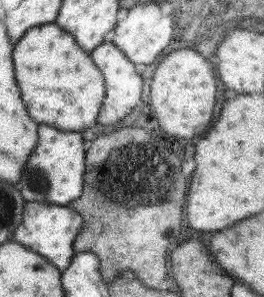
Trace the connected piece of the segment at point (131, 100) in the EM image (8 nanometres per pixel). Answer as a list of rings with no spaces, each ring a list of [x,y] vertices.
[[[110,42],[95,47],[90,57],[106,81],[106,97],[96,121],[100,125],[116,123],[140,101],[142,79],[124,53],[120,53],[120,49],[110,45]]]

